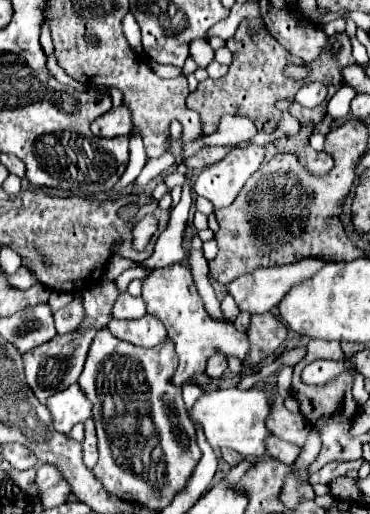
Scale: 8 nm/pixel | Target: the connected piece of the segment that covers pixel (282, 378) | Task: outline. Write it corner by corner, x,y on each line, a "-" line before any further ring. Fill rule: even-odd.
283,367
277,377
277,387
283,397
291,395
291,373
293,373
293,367

